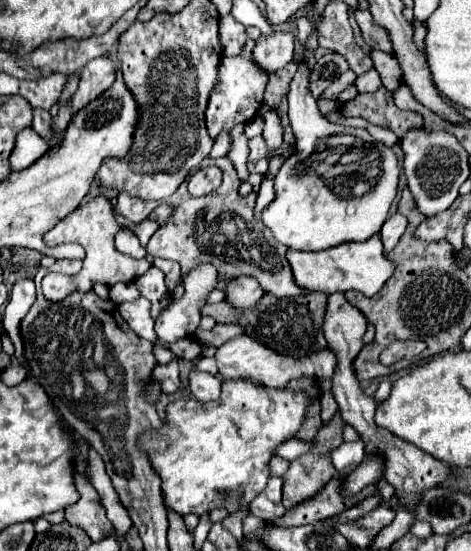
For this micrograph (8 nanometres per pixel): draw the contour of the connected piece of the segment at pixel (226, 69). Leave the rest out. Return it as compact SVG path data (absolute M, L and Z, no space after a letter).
M225 56L219 66L219 82L215 84L215 90L211 90L211 98L205 110L205 124L207 132L215 140L221 132L229 132L237 124L251 122L263 104L263 92L267 86L269 74L255 66L253 60L243 56Z

